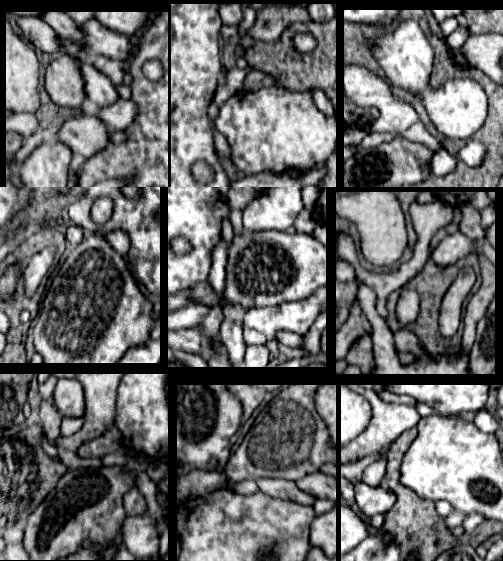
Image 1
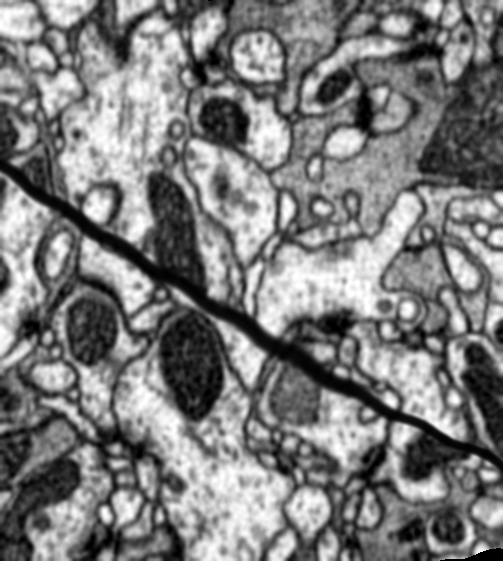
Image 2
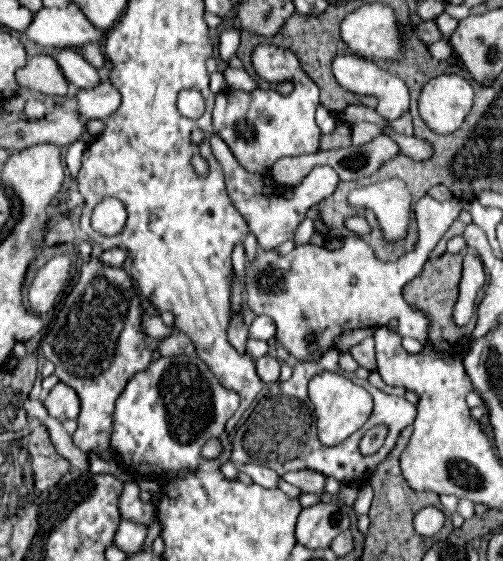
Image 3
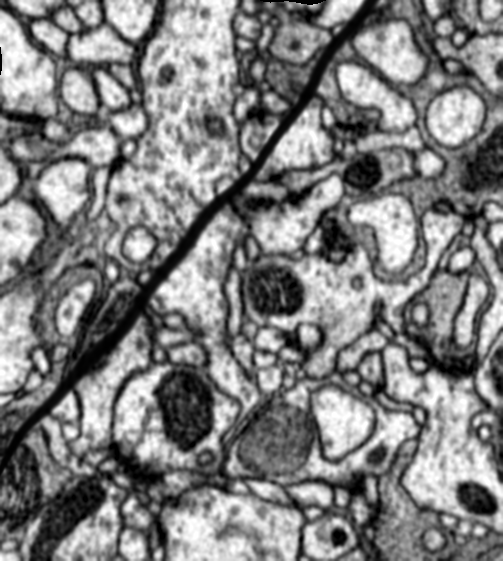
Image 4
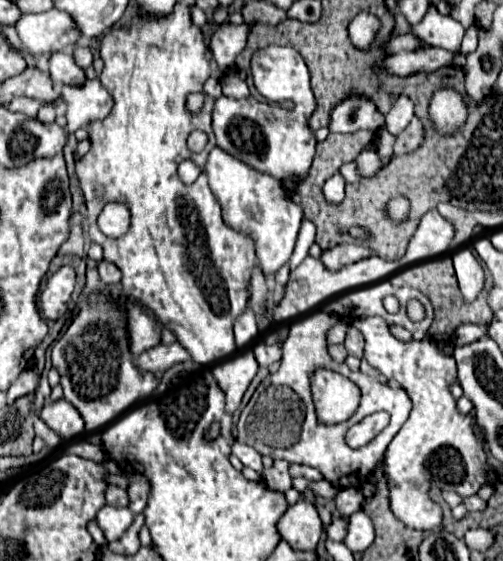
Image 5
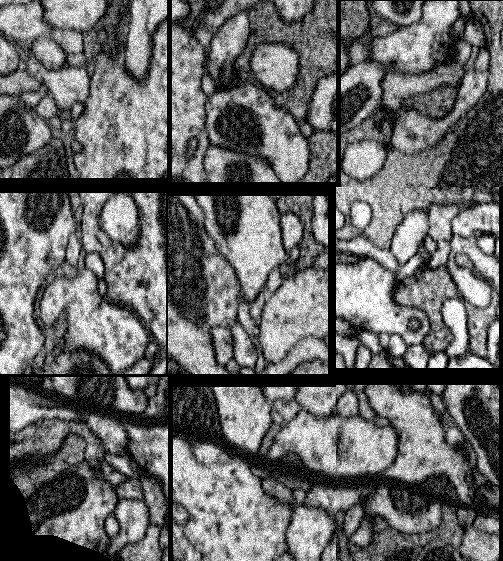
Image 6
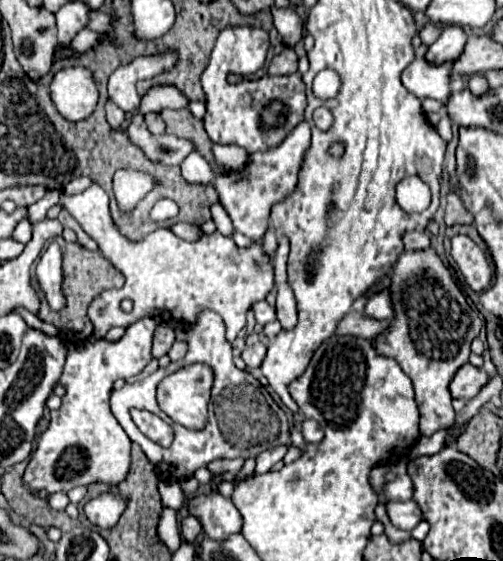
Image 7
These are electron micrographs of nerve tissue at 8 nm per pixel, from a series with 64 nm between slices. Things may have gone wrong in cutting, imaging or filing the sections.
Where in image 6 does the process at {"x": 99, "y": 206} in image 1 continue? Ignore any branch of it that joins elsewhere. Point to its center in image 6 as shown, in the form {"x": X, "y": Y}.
{"x": 119, "y": 219}

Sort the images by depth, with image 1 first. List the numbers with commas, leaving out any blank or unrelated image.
1, 4, 3, 7, 5, 2, 6

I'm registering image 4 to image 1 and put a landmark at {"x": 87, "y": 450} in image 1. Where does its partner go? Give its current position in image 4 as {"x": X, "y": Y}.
{"x": 87, "y": 458}

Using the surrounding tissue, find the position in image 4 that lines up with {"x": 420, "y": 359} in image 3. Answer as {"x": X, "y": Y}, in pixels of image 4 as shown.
{"x": 425, "y": 376}

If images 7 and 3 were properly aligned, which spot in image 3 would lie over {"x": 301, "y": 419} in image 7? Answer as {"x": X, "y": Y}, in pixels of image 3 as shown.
{"x": 226, "y": 436}

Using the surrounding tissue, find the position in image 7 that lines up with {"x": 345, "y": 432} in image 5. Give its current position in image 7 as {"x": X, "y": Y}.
{"x": 175, "y": 431}

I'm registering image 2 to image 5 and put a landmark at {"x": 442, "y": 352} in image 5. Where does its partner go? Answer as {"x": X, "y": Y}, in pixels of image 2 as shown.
{"x": 435, "y": 345}

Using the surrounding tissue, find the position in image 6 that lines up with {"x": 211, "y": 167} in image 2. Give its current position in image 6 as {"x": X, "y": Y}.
{"x": 230, "y": 177}

